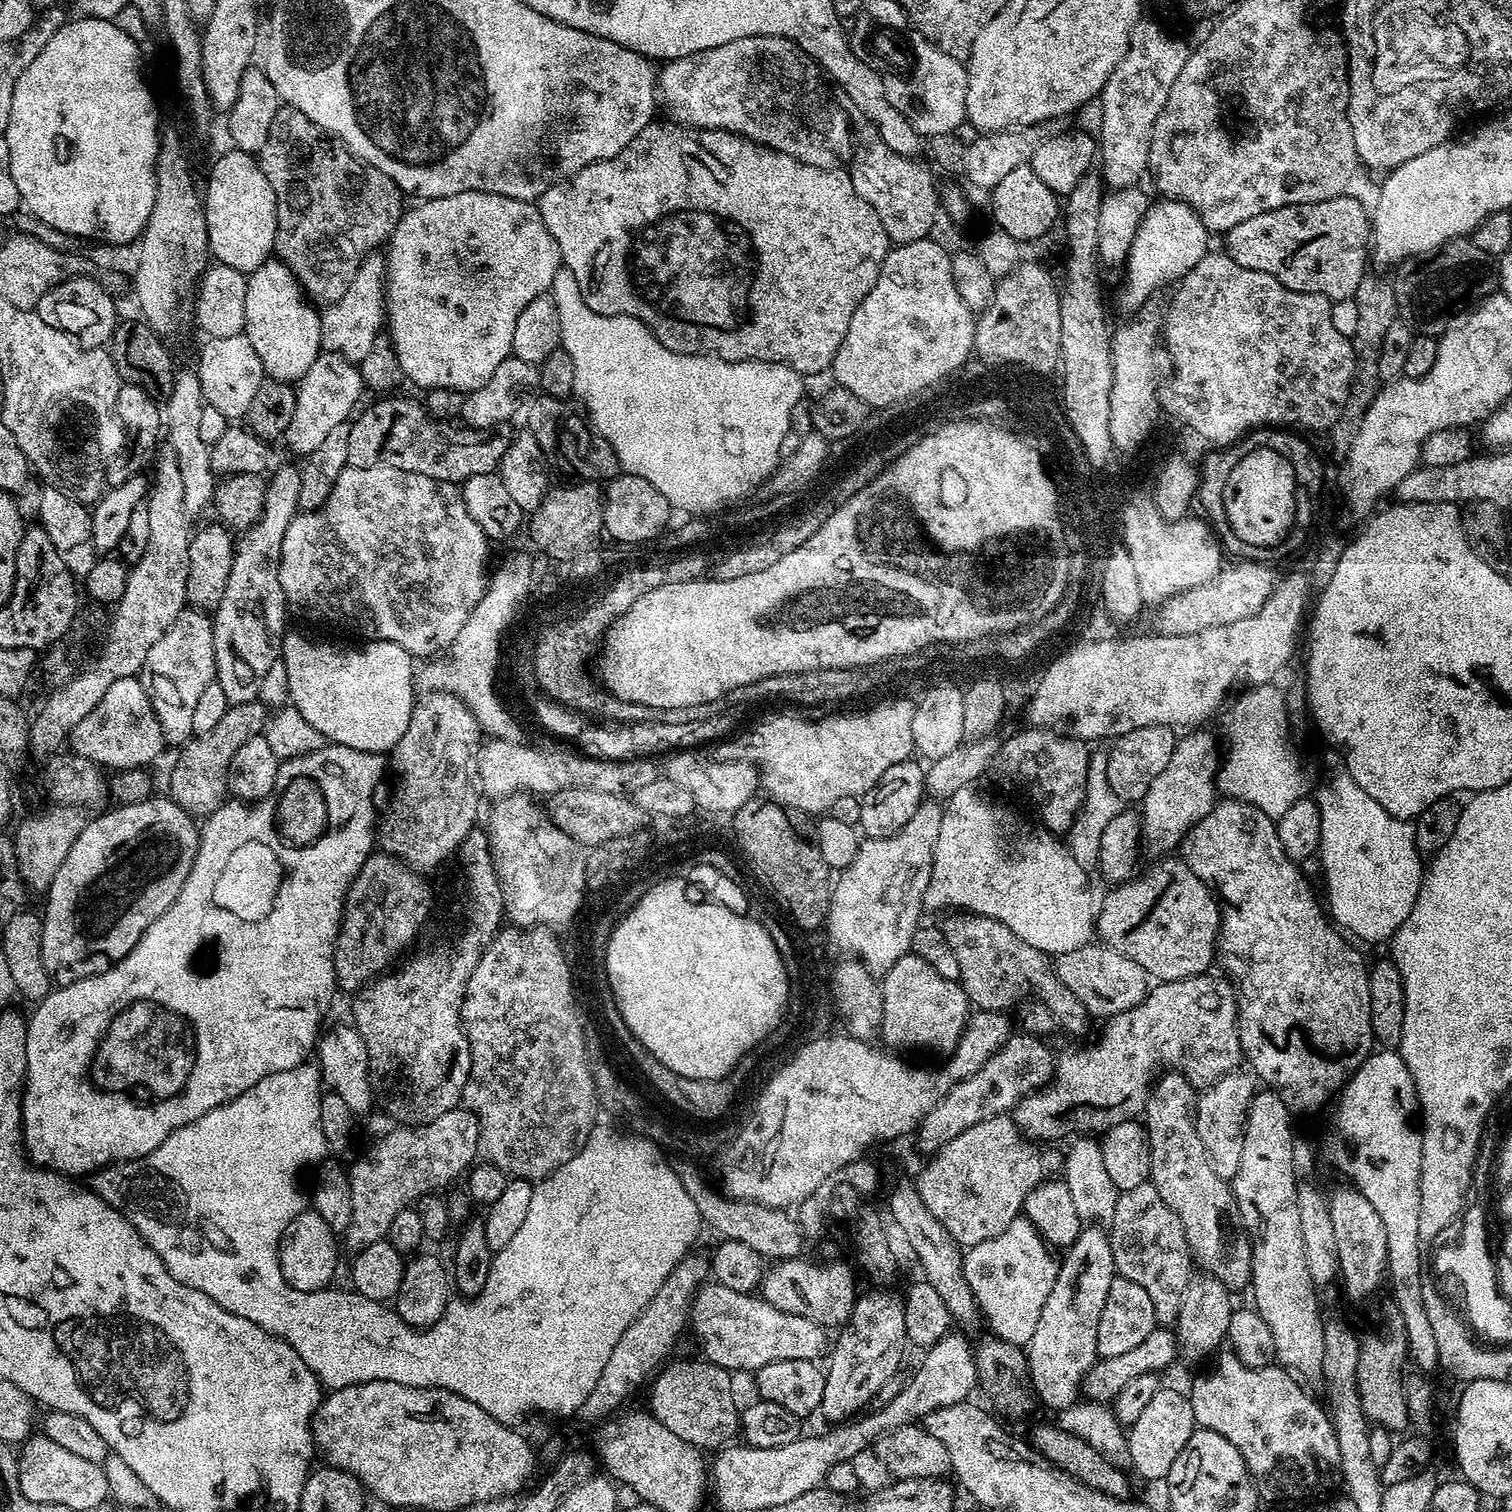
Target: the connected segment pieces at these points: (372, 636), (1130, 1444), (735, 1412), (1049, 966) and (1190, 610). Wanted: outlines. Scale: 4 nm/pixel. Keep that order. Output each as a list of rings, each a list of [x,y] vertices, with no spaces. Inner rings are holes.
[[[379,464],[365,468],[344,468],[338,474],[338,482],[334,482],[334,490],[330,490],[330,498],[318,510],[301,511],[286,526],[286,538],[282,540],[280,551],[280,581],[284,590],[284,599],[289,605],[305,608],[308,612],[321,612],[328,624],[337,624],[340,628],[349,628],[352,632],[364,636],[365,641],[385,640],[402,646],[413,657],[431,657],[431,652],[439,648],[452,646],[458,638],[459,631],[465,626],[471,612],[488,590],[490,567],[488,568],[488,544],[490,537],[484,533],[482,526],[474,522],[470,510],[466,510],[463,491],[455,484],[447,484],[434,478],[426,478],[426,474],[414,474],[410,470],[398,470],[394,466]]]
[[[1168,1386],[1161,1387],[1146,1406],[1146,1410],[1142,1410],[1138,1422],[1130,1426],[1126,1436],[1127,1459],[1132,1459],[1132,1464],[1142,1479],[1163,1481],[1197,1428],[1191,1399],[1185,1393],[1183,1396]]]
[[[703,1358],[670,1364],[661,1367],[658,1375],[651,1381],[652,1393],[648,1396],[647,1407],[652,1415],[666,1426],[666,1430],[678,1434],[682,1442],[693,1444],[701,1450],[716,1447],[719,1449],[735,1441],[732,1439],[741,1431],[741,1409],[736,1408],[736,1400],[732,1397],[731,1390],[720,1381],[729,1379],[728,1369],[710,1364]]]
[[[957,911],[956,916],[948,916],[942,921],[946,942],[958,958],[960,967],[959,983],[964,985],[964,992],[977,1009],[984,1012],[1007,1013],[1023,996],[1033,992],[1039,1003],[1045,1004],[1054,1014],[1057,1025],[1065,1028],[1072,1036],[1084,1036],[1088,1032],[1090,1014],[1086,1006],[1058,978],[1054,960],[1049,953],[1022,942],[1010,926],[998,922],[989,916],[977,916],[975,912]]]
[[[1239,561],[1230,568],[1221,569],[1210,582],[1168,597],[1157,609],[1155,629],[1161,635],[1181,636],[1226,626],[1258,614],[1278,583],[1278,576],[1266,567],[1261,561]]]

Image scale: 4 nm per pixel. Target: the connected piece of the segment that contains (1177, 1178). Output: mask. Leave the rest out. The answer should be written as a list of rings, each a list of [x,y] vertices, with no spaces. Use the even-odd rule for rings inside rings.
[[[1168,1070],[1157,1079],[1154,1087],[1151,1089],[1150,1095],[1146,1100],[1146,1107],[1143,1109],[1142,1115],[1143,1123],[1146,1125],[1148,1133],[1148,1145],[1152,1151],[1152,1174],[1150,1182],[1158,1190],[1158,1194],[1162,1194],[1162,1198],[1167,1202],[1172,1210],[1178,1214],[1184,1229],[1186,1230],[1186,1239],[1188,1240],[1188,1248],[1192,1252],[1192,1259],[1197,1265],[1200,1264],[1207,1275],[1212,1276],[1215,1280],[1220,1280],[1229,1290],[1237,1290],[1249,1283],[1252,1278],[1252,1237],[1247,1228],[1244,1226],[1244,1215],[1240,1213],[1240,1207],[1236,1201],[1236,1196],[1232,1192],[1232,1185],[1229,1181],[1224,1180],[1214,1170],[1211,1160],[1208,1158],[1208,1151],[1206,1146],[1202,1146],[1202,1138],[1198,1138],[1198,1130],[1196,1129],[1196,1109],[1198,1105],[1198,1092],[1191,1080],[1179,1070]]]

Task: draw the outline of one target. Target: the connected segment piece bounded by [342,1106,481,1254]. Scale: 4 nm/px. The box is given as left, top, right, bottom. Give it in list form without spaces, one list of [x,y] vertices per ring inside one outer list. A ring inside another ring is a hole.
[[[461,1106],[442,1114],[438,1118],[429,1120],[426,1124],[415,1126],[400,1126],[393,1132],[388,1132],[372,1149],[368,1156],[364,1156],[356,1165],[351,1165],[352,1193],[354,1194],[354,1218],[350,1222],[348,1231],[343,1233],[342,1240],[348,1243],[349,1253],[361,1252],[366,1246],[385,1239],[394,1223],[394,1218],[404,1208],[421,1198],[436,1194],[447,1184],[452,1184],[456,1179],[463,1177],[477,1163],[480,1150],[480,1118],[475,1111]]]

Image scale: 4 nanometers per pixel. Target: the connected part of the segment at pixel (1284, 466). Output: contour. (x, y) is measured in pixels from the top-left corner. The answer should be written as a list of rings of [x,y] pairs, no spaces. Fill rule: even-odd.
[[[1259,448],[1246,454],[1230,470],[1224,487],[1224,509],[1228,525],[1235,534],[1252,546],[1273,549],[1292,531],[1295,522],[1294,470],[1286,456],[1269,448]]]

